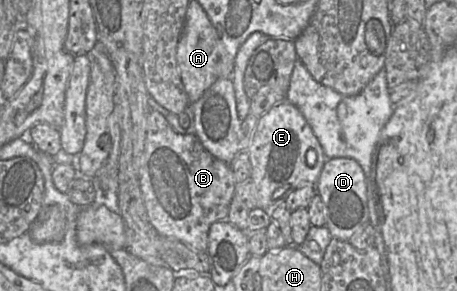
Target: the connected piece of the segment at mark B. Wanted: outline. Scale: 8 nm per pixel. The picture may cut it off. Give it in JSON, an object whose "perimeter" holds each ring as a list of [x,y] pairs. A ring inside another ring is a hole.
{"perimeter":[[[151,110],[147,118],[138,182],[148,220],[157,233],[176,239],[198,252],[206,252],[208,249],[210,226],[214,222],[227,220],[236,184],[229,163],[210,154],[195,134],[176,133],[165,117],[155,110]]]}

